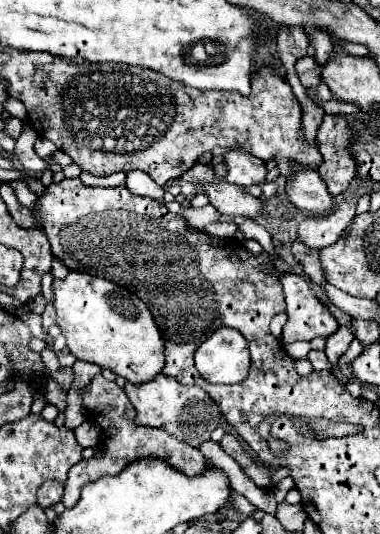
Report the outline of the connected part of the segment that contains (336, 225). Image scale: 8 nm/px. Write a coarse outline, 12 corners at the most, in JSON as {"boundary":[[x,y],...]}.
{"boundary":[[353,203],[299,225],[299,241],[323,249],[355,217]]}

